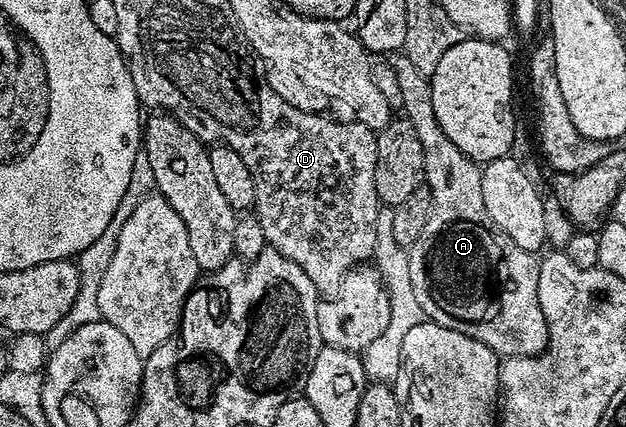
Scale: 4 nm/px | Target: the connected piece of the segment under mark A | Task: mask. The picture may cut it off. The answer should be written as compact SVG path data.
M398 54L392 60L396 70L396 78L400 81L402 95L401 111L408 122L414 124L416 138L420 138L420 146L424 150L424 184L430 190L430 215L426 225L416 238L416 242L408 249L410 261L409 273L412 278L412 292L420 304L425 319L432 324L448 326L448 330L460 330L460 334L468 334L484 346L498 353L499 357L539 356L546 351L546 319L544 310L540 310L538 297L539 257L528 250L520 250L492 218L488 218L488 210L484 206L484 190L480 190L482 168L477 160L468 158L444 130L440 130L440 122L436 122L436 110L432 107L432 90L430 77L420 74L412 62L404 54Z

